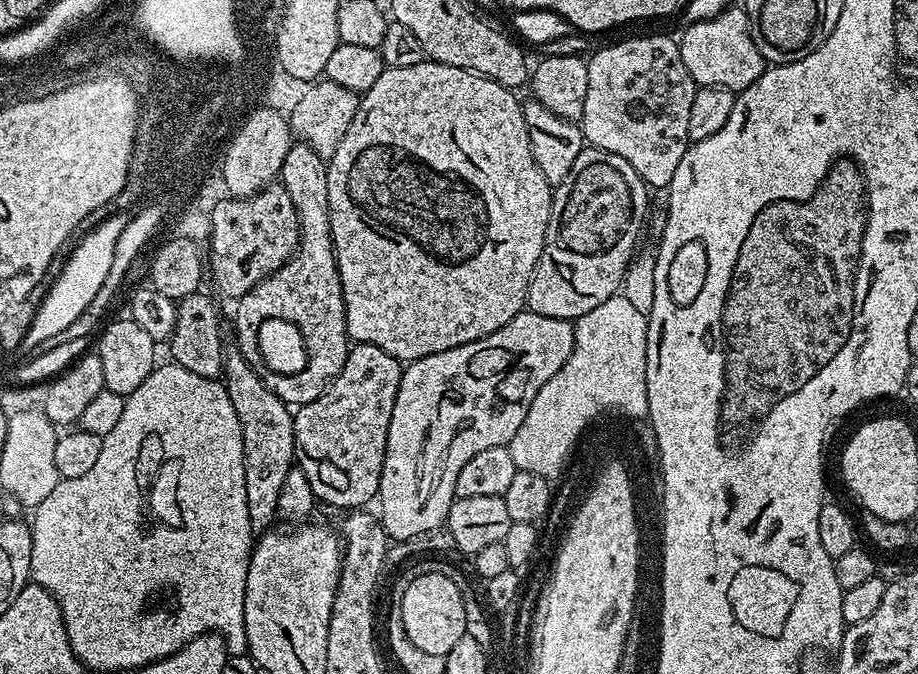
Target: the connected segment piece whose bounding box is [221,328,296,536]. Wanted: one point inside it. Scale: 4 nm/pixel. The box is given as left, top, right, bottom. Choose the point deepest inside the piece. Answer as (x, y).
(267, 422)

